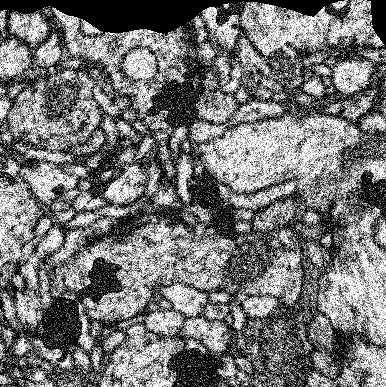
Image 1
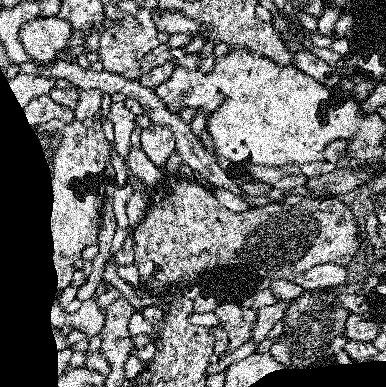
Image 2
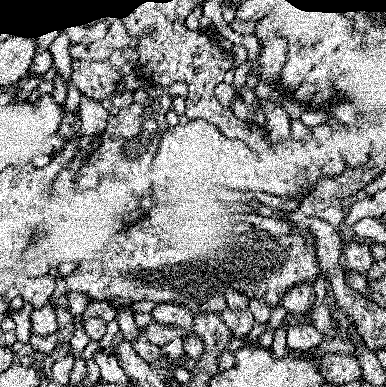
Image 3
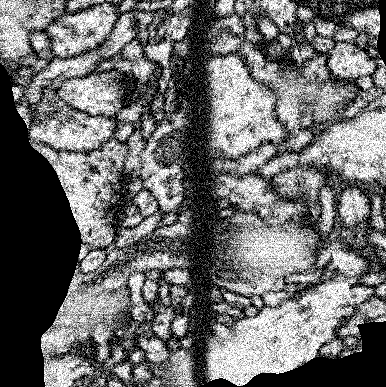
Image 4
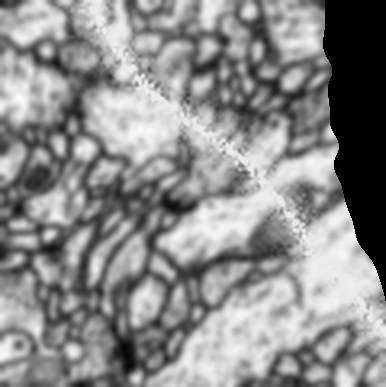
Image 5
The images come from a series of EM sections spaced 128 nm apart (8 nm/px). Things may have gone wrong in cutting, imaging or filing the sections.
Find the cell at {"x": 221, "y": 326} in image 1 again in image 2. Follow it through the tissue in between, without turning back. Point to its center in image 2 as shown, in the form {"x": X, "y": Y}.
{"x": 239, "y": 321}

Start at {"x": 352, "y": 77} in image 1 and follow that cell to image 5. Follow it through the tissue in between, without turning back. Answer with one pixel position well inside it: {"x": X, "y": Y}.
{"x": 271, "y": 143}

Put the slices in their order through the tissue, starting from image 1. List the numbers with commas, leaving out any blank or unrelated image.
1, 2, 3, 4, 5

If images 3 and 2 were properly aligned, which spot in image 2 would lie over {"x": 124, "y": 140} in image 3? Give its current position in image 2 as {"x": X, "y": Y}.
{"x": 159, "y": 99}

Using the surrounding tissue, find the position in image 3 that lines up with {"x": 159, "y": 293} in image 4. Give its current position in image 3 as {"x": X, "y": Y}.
{"x": 81, "y": 324}

